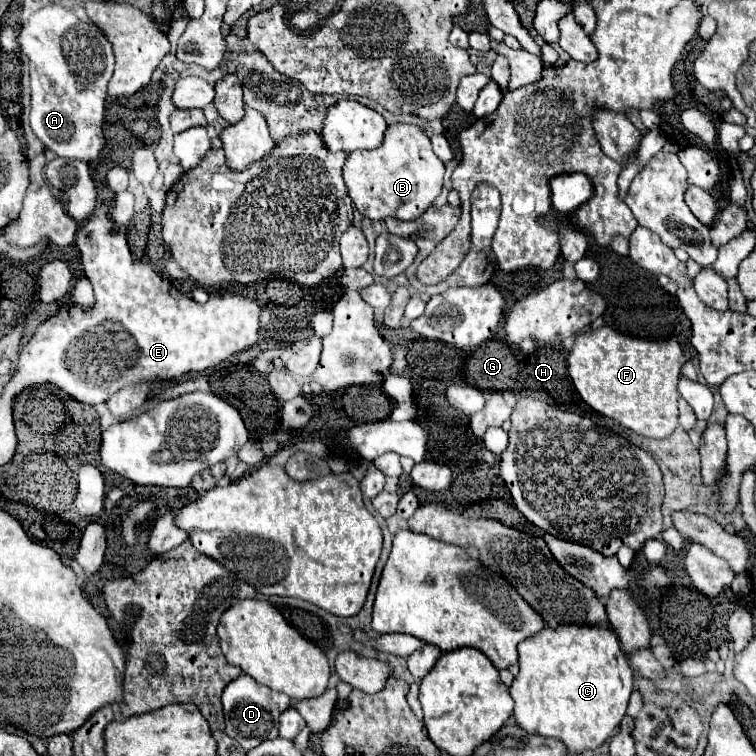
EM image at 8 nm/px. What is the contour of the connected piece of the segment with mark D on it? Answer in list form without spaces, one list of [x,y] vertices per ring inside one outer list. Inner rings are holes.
[[[241,674],[229,686],[223,690],[223,708],[225,708],[225,722],[227,722],[227,734],[235,738],[245,750],[251,750],[259,746],[263,740],[277,738],[277,726],[279,726],[279,716],[291,706],[289,696],[275,692],[267,686],[261,686],[255,682],[251,676]]]

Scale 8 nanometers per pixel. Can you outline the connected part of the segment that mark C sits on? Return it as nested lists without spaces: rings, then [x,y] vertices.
[[[559,626],[559,630],[545,628],[541,634],[535,634],[519,644],[519,668],[519,676],[509,688],[511,698],[515,700],[515,722],[531,734],[565,742],[571,754],[583,754],[585,750],[599,748],[619,726],[633,692],[633,670],[629,660],[621,650],[613,628],[605,626]]]

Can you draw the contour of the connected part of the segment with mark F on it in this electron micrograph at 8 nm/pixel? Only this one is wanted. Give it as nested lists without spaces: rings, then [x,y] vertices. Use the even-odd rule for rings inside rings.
[[[601,326],[597,330],[587,330],[575,338],[573,350],[569,352],[567,364],[569,364],[569,376],[573,380],[575,390],[579,392],[581,400],[589,404],[595,412],[619,422],[621,426],[633,430],[635,434],[647,436],[647,438],[667,438],[675,428],[679,420],[677,410],[677,382],[681,374],[681,356],[683,350],[679,342],[673,338],[665,340],[643,340],[625,336],[611,326]]]

